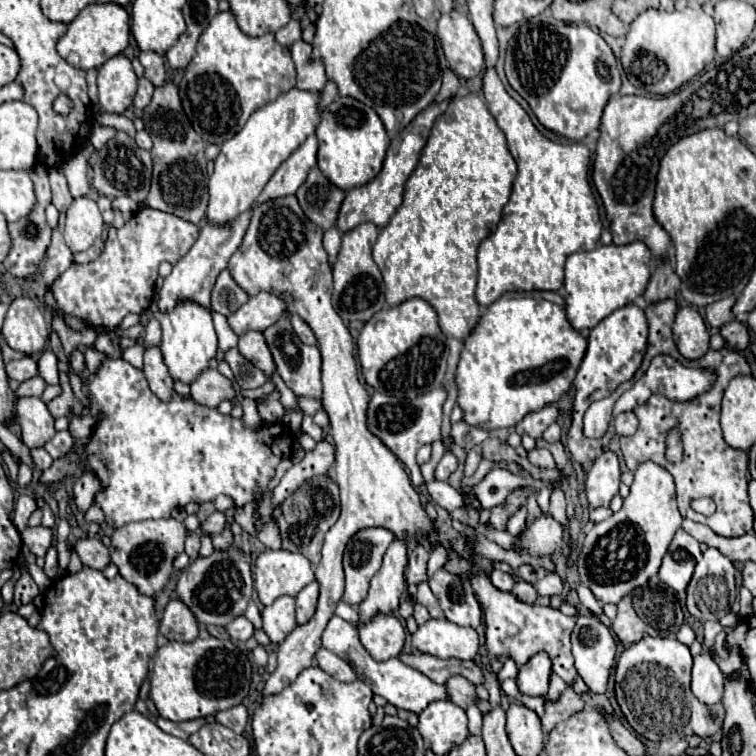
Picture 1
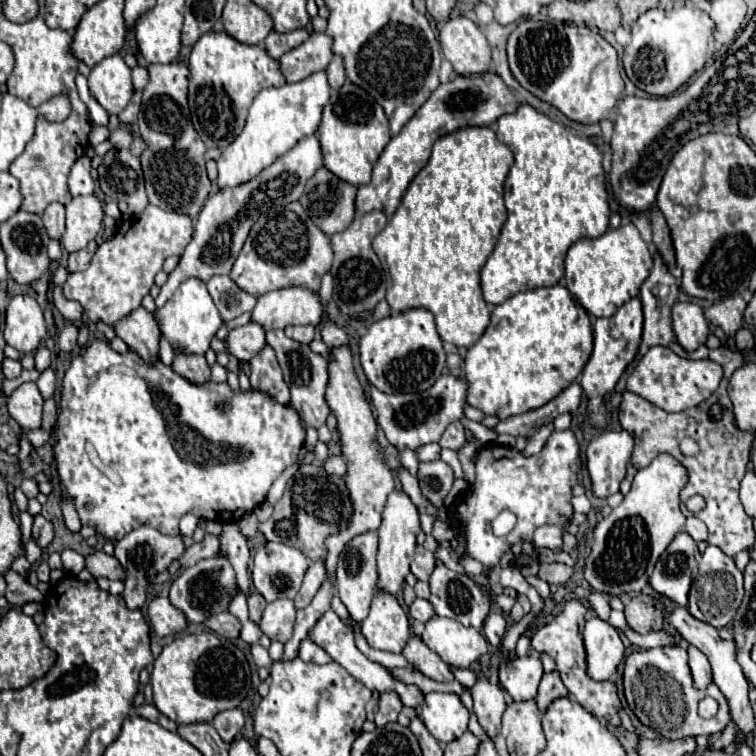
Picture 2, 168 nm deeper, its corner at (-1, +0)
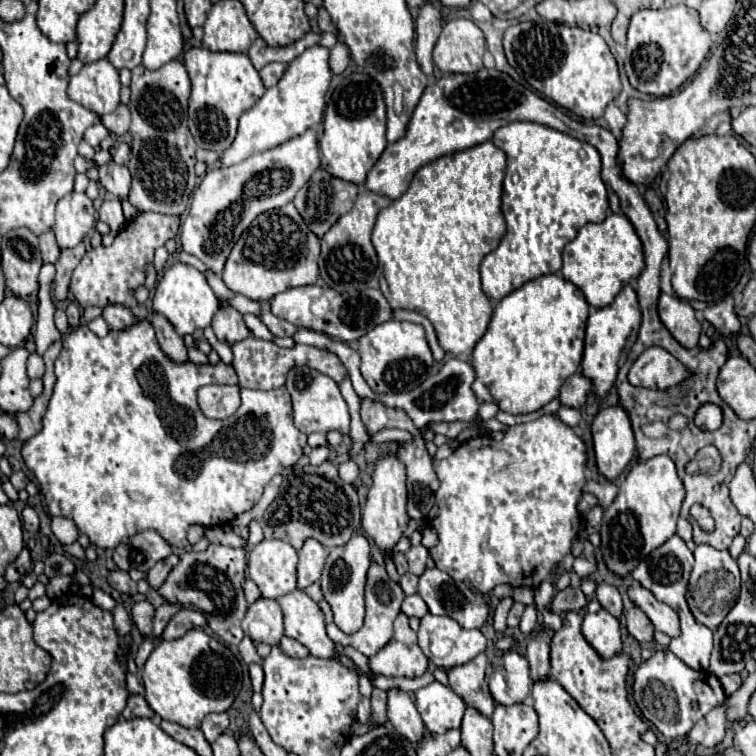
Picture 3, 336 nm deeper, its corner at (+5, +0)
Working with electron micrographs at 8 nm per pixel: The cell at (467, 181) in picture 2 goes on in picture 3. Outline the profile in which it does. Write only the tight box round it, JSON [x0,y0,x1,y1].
[373,141,505,357]

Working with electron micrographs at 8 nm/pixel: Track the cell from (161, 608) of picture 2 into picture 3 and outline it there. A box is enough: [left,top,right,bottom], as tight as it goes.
[131,601,153,637]

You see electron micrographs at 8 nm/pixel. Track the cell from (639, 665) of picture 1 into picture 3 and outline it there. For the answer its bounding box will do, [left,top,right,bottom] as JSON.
[633,651,725,739]

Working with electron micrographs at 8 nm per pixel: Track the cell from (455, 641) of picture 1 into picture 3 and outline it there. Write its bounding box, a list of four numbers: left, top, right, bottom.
[419,613,485,669]

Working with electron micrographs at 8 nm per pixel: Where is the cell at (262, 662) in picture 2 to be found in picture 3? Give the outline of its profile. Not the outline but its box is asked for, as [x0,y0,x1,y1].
[239,637,261,665]

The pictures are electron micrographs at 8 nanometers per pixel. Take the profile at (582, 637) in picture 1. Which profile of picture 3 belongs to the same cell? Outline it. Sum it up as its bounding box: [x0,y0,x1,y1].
[583,609,621,659]

